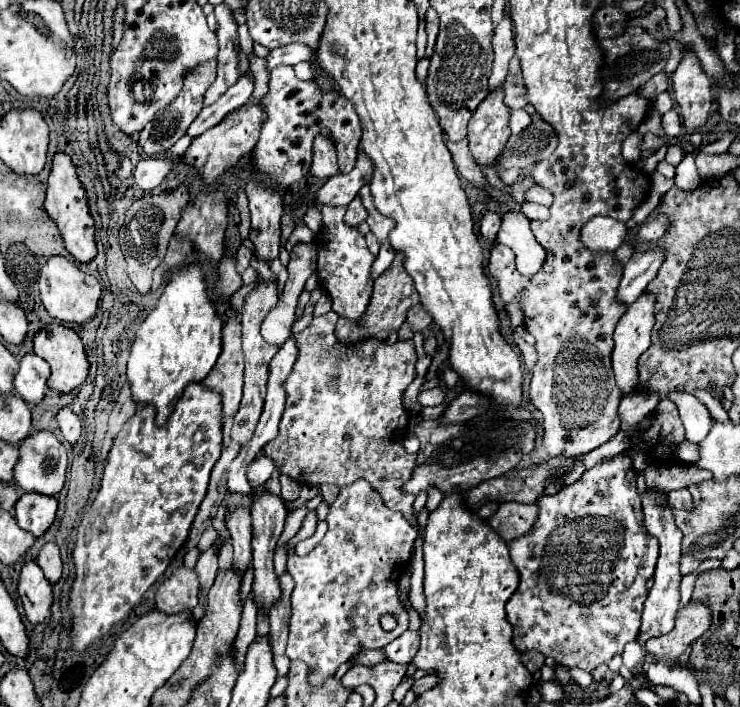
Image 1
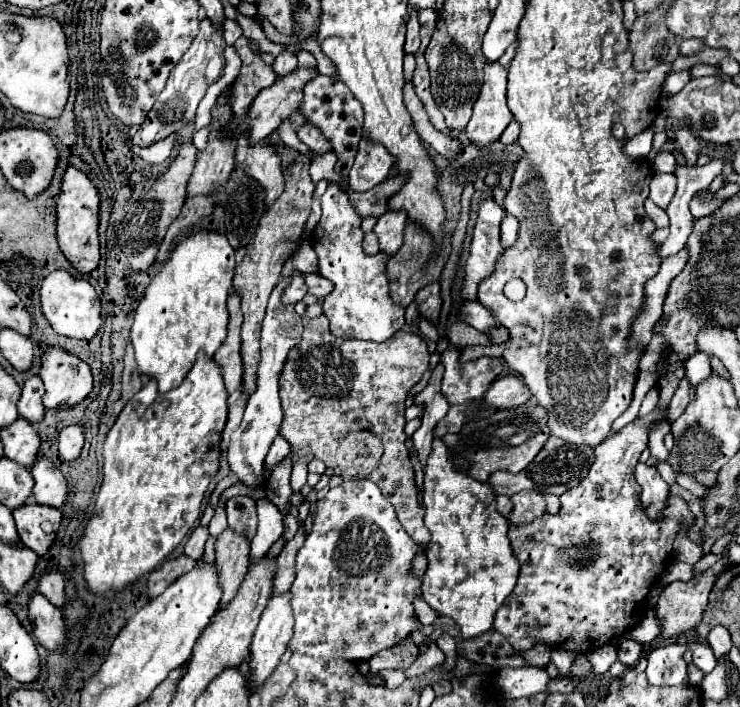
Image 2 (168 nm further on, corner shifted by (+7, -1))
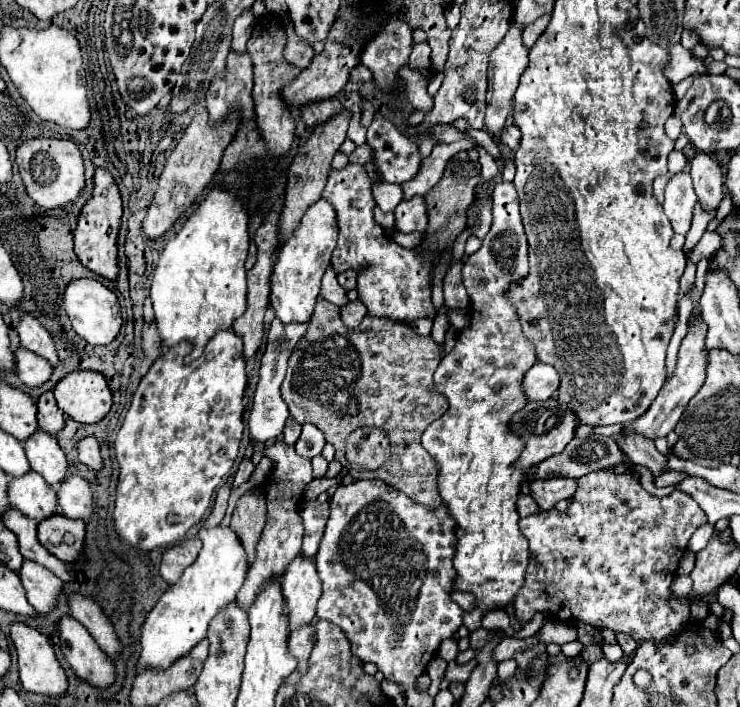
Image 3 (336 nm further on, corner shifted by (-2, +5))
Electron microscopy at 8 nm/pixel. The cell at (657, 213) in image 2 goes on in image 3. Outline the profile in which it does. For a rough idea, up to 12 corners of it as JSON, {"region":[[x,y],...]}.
{"region":[[672,174],[658,176],[653,181],[653,194],[663,204],[664,189]]}

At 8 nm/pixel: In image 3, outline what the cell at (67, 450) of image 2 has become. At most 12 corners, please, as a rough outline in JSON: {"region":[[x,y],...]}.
{"region":[[96,437],[78,441],[78,459],[94,471],[102,469]]}

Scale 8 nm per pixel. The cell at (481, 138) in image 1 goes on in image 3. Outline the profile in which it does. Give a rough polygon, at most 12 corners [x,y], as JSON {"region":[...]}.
{"region":[[522,29],[490,53],[484,125],[496,137],[528,65]]}

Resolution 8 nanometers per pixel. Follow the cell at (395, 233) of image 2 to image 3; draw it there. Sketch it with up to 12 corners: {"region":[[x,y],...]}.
{"region":[[422,197],[400,201],[394,209],[400,233],[426,231]]}

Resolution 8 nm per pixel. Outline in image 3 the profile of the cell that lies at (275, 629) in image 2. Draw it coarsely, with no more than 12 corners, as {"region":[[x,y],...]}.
{"region":[[314,559],[282,577],[290,633],[312,623],[322,593]]}

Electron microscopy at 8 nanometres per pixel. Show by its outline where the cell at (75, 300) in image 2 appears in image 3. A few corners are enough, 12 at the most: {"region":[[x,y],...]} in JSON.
{"region":[[72,279],[62,295],[72,329],[90,345],[120,331],[116,295],[98,279]]}

